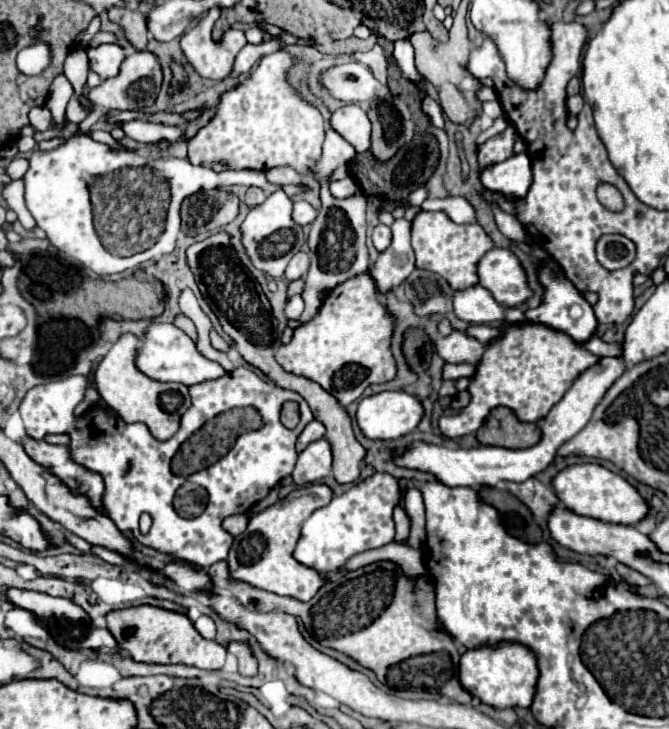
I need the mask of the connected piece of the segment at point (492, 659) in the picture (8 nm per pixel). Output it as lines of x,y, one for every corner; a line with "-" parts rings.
499,642
495,646
479,646
467,650
459,664
459,682
469,692
475,694
483,704
495,708
529,708
535,698
535,686
539,680
539,668
535,654
515,642

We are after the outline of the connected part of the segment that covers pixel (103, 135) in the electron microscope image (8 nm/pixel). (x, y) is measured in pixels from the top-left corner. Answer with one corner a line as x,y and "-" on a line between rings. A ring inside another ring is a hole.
95,131
89,132
89,136
93,138
95,141
108,144
108,146
111,146
112,148
124,148
126,150
135,150
130,147
123,146
120,142
117,142
110,134
110,132
106,131

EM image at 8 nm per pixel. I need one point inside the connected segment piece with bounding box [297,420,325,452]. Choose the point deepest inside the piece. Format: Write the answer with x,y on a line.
314,430

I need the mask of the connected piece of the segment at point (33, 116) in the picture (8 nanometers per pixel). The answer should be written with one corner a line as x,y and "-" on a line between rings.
47,106
33,108
33,110
29,112
29,124
31,124
31,128
37,130
37,132
47,130
49,124
51,124
51,112
49,112
49,108
47,108

